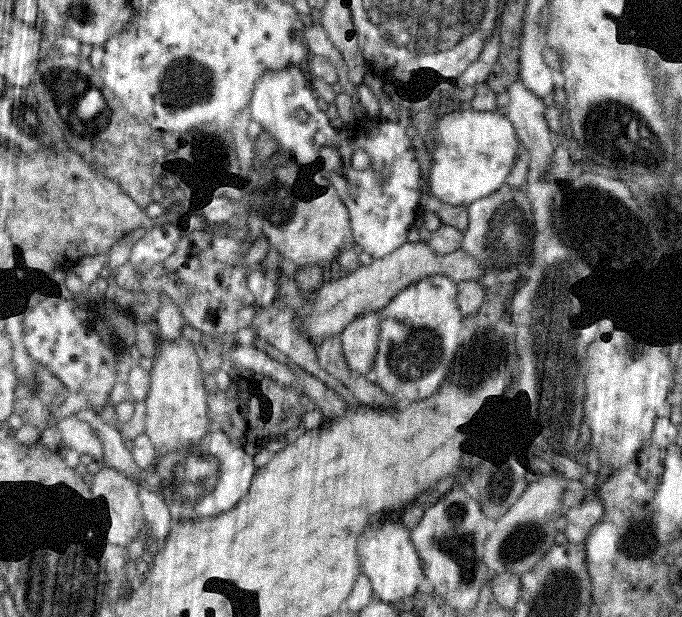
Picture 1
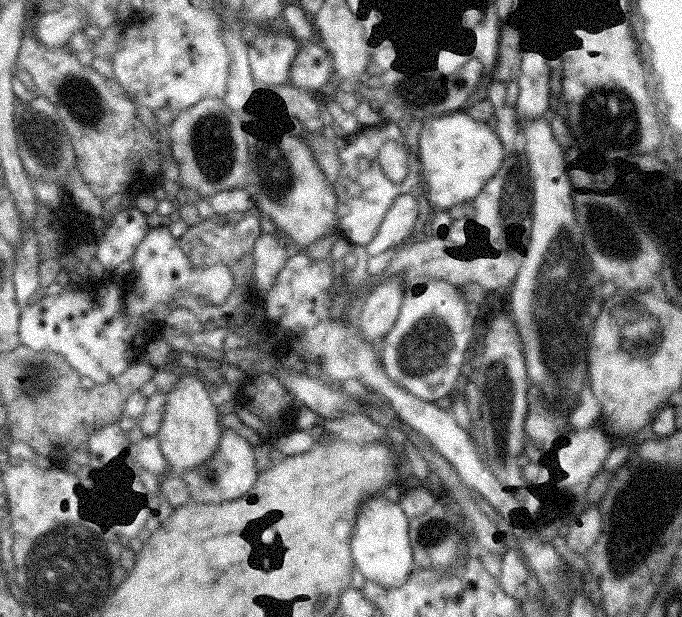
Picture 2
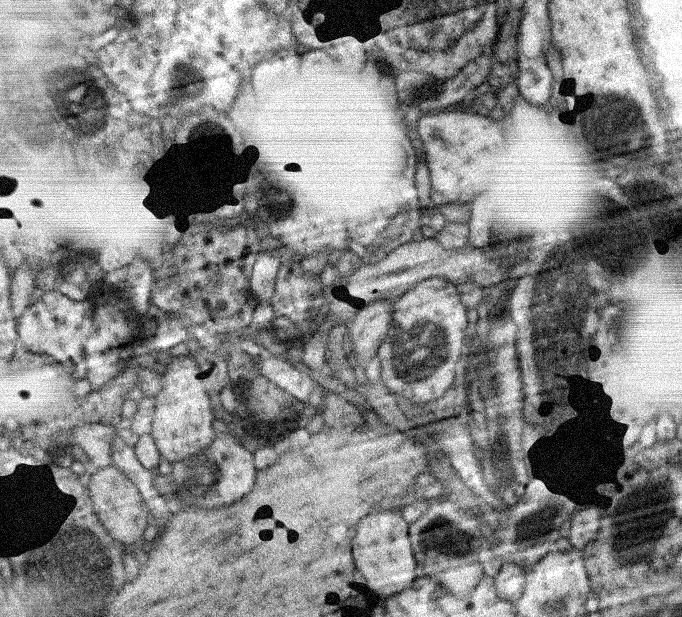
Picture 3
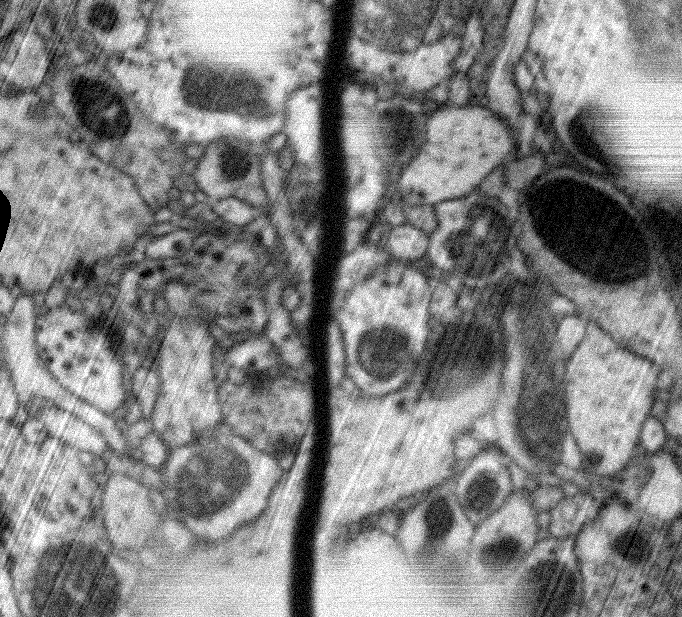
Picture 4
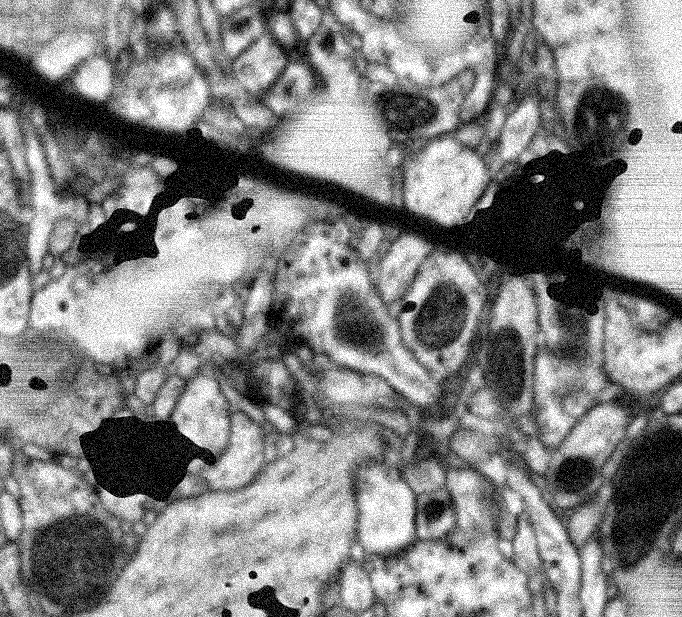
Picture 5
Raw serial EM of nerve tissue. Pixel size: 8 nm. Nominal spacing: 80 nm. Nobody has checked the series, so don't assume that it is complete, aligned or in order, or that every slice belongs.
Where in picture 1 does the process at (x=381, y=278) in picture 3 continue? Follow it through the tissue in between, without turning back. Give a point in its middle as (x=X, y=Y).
(x=369, y=289)

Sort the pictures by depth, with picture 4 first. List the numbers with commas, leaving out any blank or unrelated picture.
4, 1, 3, 2, 5

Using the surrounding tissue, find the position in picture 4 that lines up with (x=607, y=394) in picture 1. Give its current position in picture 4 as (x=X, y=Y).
(x=593, y=393)

